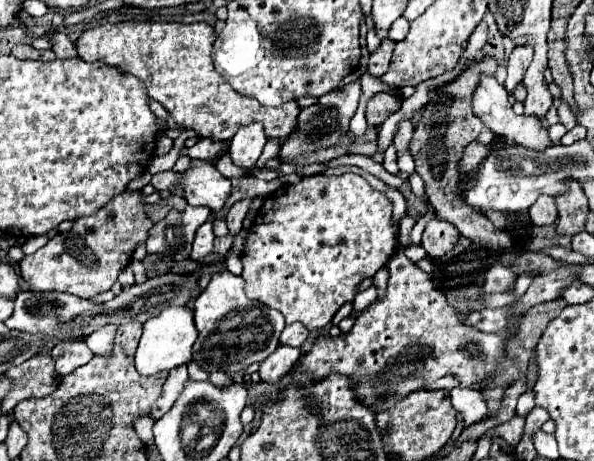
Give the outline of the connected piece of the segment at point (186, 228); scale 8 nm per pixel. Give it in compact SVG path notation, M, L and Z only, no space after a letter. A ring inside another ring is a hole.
M185 207L185 211L169 211L165 219L155 223L147 237L147 253L169 255L173 261L185 261L191 253L195 231L209 219L207 207Z

